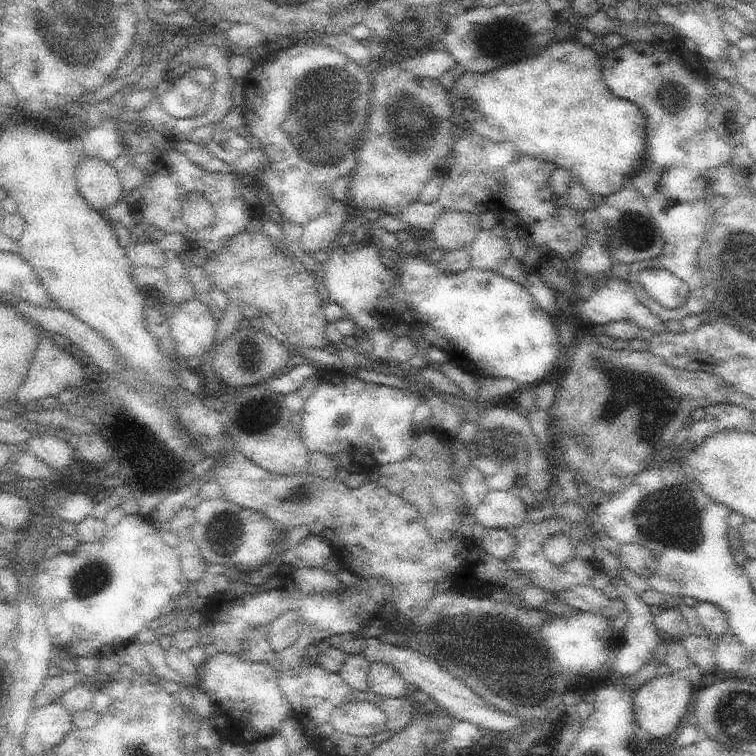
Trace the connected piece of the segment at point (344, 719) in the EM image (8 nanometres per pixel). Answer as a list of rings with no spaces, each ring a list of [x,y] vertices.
[[[344,702],[332,712],[330,725],[340,733],[371,738],[386,729],[387,717],[373,703]]]

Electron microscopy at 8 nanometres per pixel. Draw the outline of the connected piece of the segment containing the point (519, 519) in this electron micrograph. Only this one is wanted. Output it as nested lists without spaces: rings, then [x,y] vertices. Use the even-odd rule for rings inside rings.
[[[490,491],[489,494],[478,504],[478,508],[471,513],[470,521],[475,521],[486,529],[504,529],[514,531],[527,520],[528,509],[526,501],[517,491]]]

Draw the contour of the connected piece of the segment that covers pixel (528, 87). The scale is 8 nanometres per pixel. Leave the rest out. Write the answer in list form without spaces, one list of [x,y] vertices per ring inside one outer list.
[[[579,40],[550,42],[550,46],[536,56],[506,64],[488,74],[466,72],[463,78],[455,80],[448,92],[454,115],[462,115],[488,142],[510,142],[520,154],[570,170],[593,197],[606,197],[622,190],[626,180],[632,182],[636,178],[644,158],[648,142],[648,122],[644,112],[634,102],[612,94],[604,82],[601,58],[591,46],[585,46]]]

